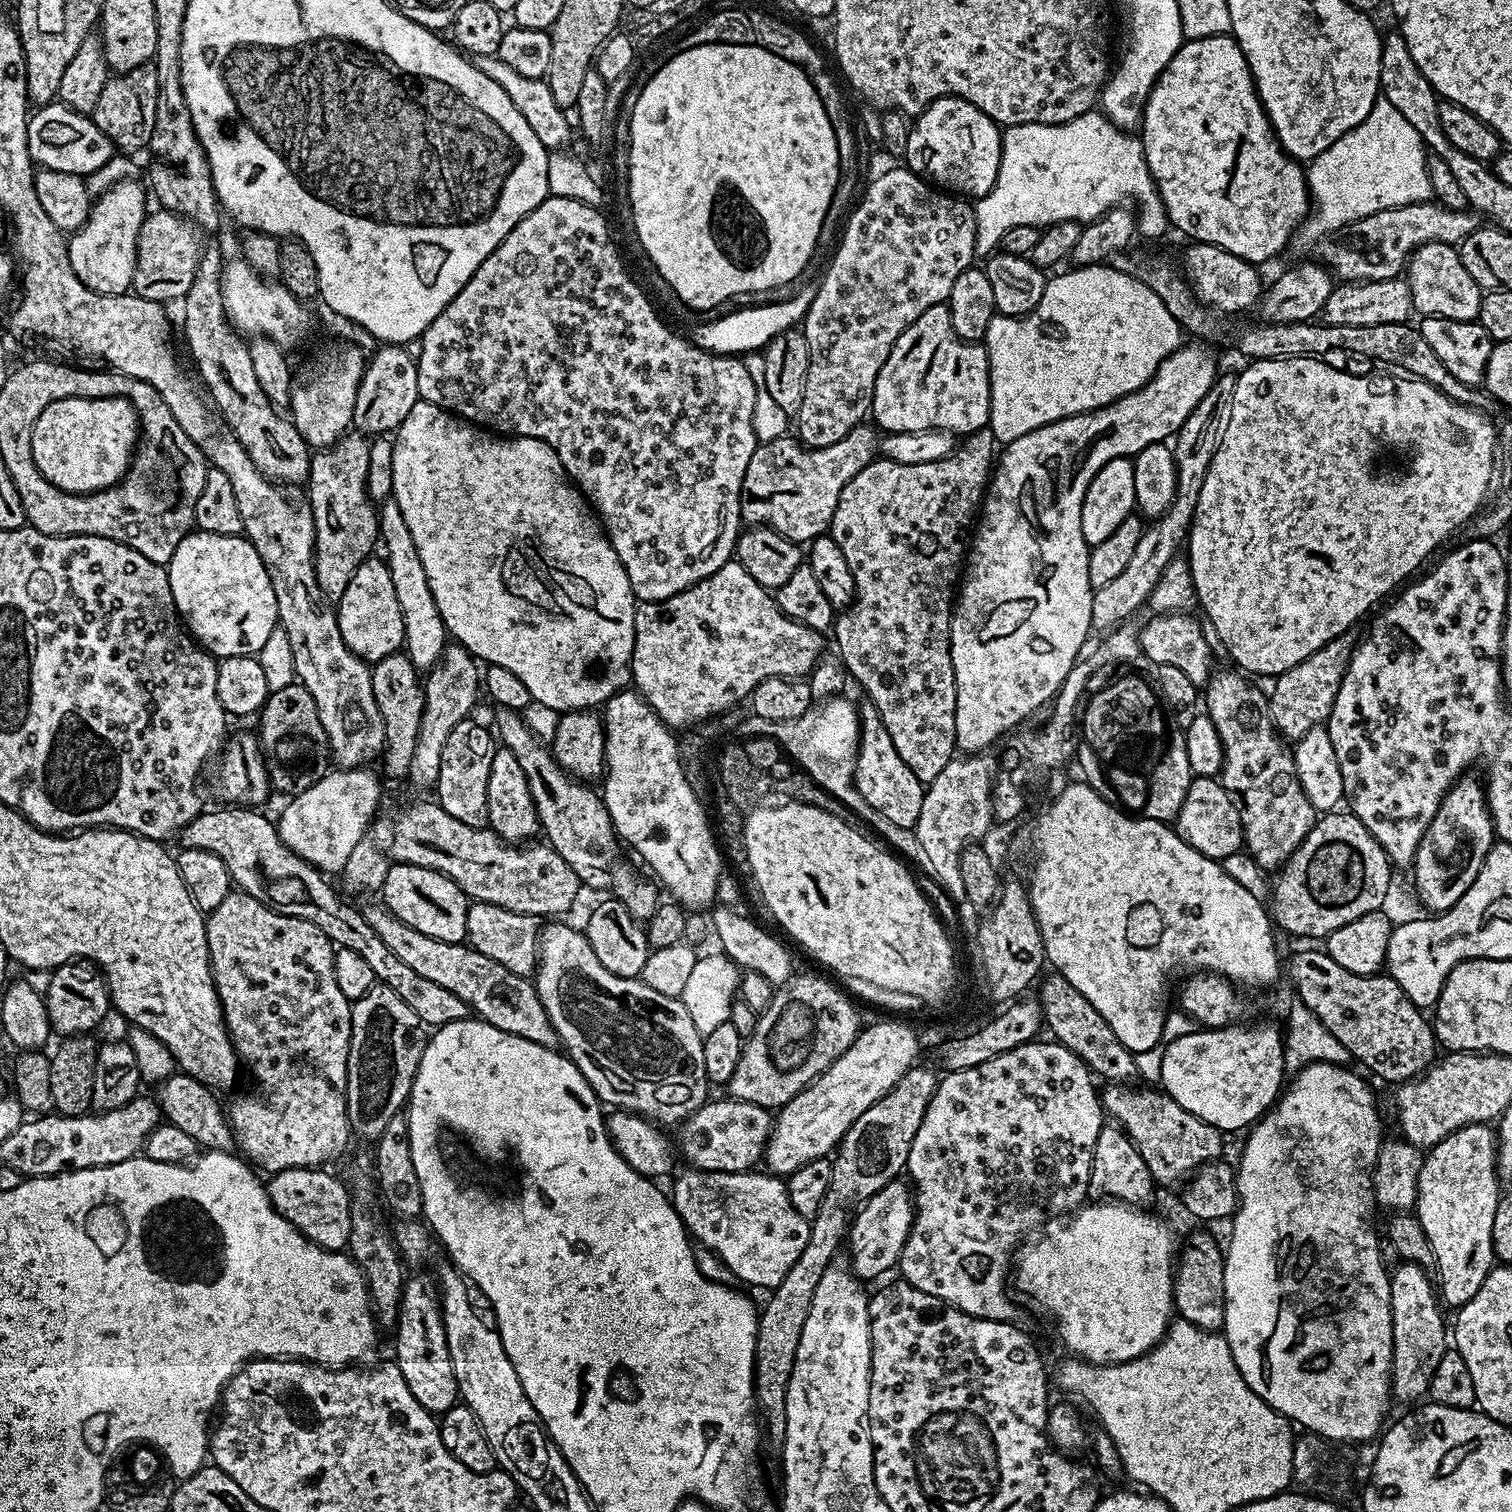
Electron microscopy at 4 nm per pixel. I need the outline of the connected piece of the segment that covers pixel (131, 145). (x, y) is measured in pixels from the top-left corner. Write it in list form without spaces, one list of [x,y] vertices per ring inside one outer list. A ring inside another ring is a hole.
[[[149,62],[129,72],[109,75],[106,86],[102,86],[102,95],[98,106],[94,106],[91,118],[110,138],[113,149],[124,154],[144,152],[154,134],[154,113],[158,107],[158,74],[155,63]]]

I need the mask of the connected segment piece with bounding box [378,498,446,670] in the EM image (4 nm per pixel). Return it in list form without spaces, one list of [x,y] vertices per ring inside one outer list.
[[[389,498],[379,505],[378,519],[380,521],[378,540],[382,548],[384,544],[383,555],[390,570],[390,578],[394,582],[394,594],[398,598],[398,606],[402,610],[404,648],[410,662],[417,670],[427,670],[436,665],[436,660],[444,649],[446,629],[438,614],[434,594],[430,594],[426,569],[422,567],[422,558],[418,558],[418,546],[414,546],[414,537],[410,535],[410,530],[406,527],[406,518],[402,518],[402,510],[398,510],[395,500]]]

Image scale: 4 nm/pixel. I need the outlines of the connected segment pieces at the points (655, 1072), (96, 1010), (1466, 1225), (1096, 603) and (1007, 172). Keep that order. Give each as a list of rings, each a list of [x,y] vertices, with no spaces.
[[[564,922],[549,923],[552,925],[541,931],[534,983],[559,1043],[568,1047],[568,1059],[575,1062],[596,1092],[596,1099],[605,1105],[613,1104],[613,1109],[634,1112],[660,1126],[679,1125],[695,1114],[710,1096],[704,1037],[694,1030],[694,1018],[690,1018],[683,999],[658,994],[658,990],[650,990],[650,986],[637,977],[622,978],[610,974],[610,970],[598,962],[594,946],[590,946],[583,931],[560,923]]]
[[[71,960],[51,969],[43,998],[53,1033],[60,1038],[95,1033],[95,1028],[107,1018],[112,1008],[112,996],[108,993],[104,973],[90,960]]]
[[[1487,1123],[1470,1124],[1459,1128],[1454,1134],[1442,1138],[1442,1142],[1432,1145],[1424,1156],[1424,1165],[1418,1174],[1418,1190],[1416,1191],[1416,1207],[1414,1214],[1419,1218],[1422,1230],[1434,1250],[1434,1272],[1440,1275],[1438,1280],[1438,1296],[1452,1310],[1458,1310],[1486,1282],[1489,1272],[1494,1267],[1492,1255],[1492,1231],[1494,1230],[1494,1210],[1502,1195],[1501,1177],[1496,1166],[1496,1150],[1498,1136],[1492,1132]]]
[[[1217,375],[1216,382],[1210,386],[1210,390],[1206,394],[1206,398],[1202,398],[1202,402],[1198,402],[1198,406],[1194,406],[1194,410],[1190,414],[1190,418],[1186,418],[1186,422],[1181,426],[1180,431],[1174,437],[1174,447],[1172,448],[1173,460],[1176,463],[1177,470],[1177,490],[1176,496],[1166,509],[1156,519],[1147,525],[1142,534],[1142,538],[1138,538],[1138,546],[1134,550],[1134,554],[1130,558],[1130,563],[1126,566],[1126,570],[1122,570],[1122,574],[1118,574],[1118,578],[1114,578],[1107,586],[1095,589],[1092,594],[1092,627],[1099,630],[1112,630],[1117,626],[1131,621],[1132,615],[1141,607],[1147,605],[1150,594],[1154,590],[1154,586],[1158,586],[1158,578],[1162,578],[1162,570],[1166,570],[1166,566],[1174,559],[1177,559],[1176,552],[1185,547],[1188,539],[1188,529],[1192,526],[1192,519],[1196,513],[1198,506],[1198,498],[1202,494],[1202,482],[1206,482],[1206,470],[1210,470],[1210,462],[1214,458],[1214,450],[1220,441],[1222,425],[1230,418],[1229,404],[1232,402],[1232,391],[1236,385],[1236,376]]]
[[[1089,114],[1074,118],[1068,124],[1013,124],[1003,133],[1002,139],[1004,149],[1002,150],[1002,158],[1000,159],[1000,169],[998,170],[998,178],[994,182],[994,186],[990,190],[990,194],[979,197],[975,201],[976,209],[976,254],[977,257],[987,258],[993,255],[994,249],[999,245],[1002,234],[1006,234],[1006,230],[1010,230],[1010,226],[1047,226],[1050,224],[1061,224],[1067,220],[1075,220],[1077,222],[1091,222],[1099,220],[1104,213],[1112,208],[1123,205],[1127,196],[1133,196],[1134,199],[1140,200],[1140,208],[1138,207],[1138,232],[1141,237],[1145,236],[1148,240],[1156,240],[1160,236],[1160,231],[1166,228],[1166,217],[1164,214],[1164,205],[1160,202],[1160,194],[1156,191],[1155,183],[1148,169],[1148,163],[1144,157],[1144,146],[1139,139],[1132,137],[1131,131],[1119,128],[1117,124],[1113,124],[1107,116],[1103,114]]]

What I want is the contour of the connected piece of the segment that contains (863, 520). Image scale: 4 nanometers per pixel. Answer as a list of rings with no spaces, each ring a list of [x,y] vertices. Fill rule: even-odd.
[[[991,427],[979,428],[971,433],[964,445],[957,447],[951,454],[934,462],[922,462],[921,464],[903,464],[893,460],[877,458],[867,464],[861,472],[854,474],[850,482],[842,490],[838,498],[838,506],[832,515],[830,535],[834,542],[838,542],[842,554],[846,554],[846,566],[850,566],[850,574],[854,574],[856,583],[856,598],[854,603],[843,609],[835,617],[834,633],[836,632],[836,648],[839,659],[842,661],[847,675],[857,680],[864,687],[867,699],[876,707],[882,718],[882,726],[890,734],[894,741],[894,750],[902,757],[902,762],[914,770],[914,774],[920,779],[920,783],[927,786],[931,780],[938,778],[942,770],[957,755],[956,747],[956,679],[954,678],[954,662],[950,654],[950,634],[952,633],[952,609],[954,607],[954,589],[962,576],[962,565],[966,560],[966,549],[970,544],[970,533],[974,528],[974,521],[982,508],[982,501],[986,495],[986,489],[990,483],[990,473],[994,468],[994,453],[998,448],[996,435]]]

